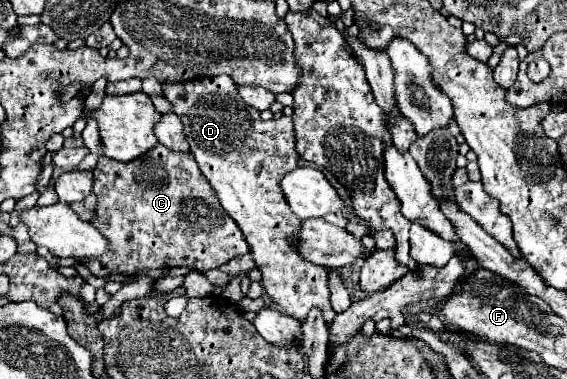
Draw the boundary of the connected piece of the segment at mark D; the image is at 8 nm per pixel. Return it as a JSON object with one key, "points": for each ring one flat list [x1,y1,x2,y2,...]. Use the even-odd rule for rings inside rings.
{"points":[[227,75,187,83,165,83,163,91,165,99,173,105,173,113,177,113,185,125,185,137,201,173,215,189,221,207,243,231,251,255,263,273,261,283,271,301,297,321,305,321,311,309,319,309,329,327,337,313,331,307,327,269,299,257,293,245,297,245,295,233,299,233,303,219,291,213,279,189,279,181,287,171,295,169,299,161,291,117,283,115,263,121,257,109,241,101,237,85]]}

